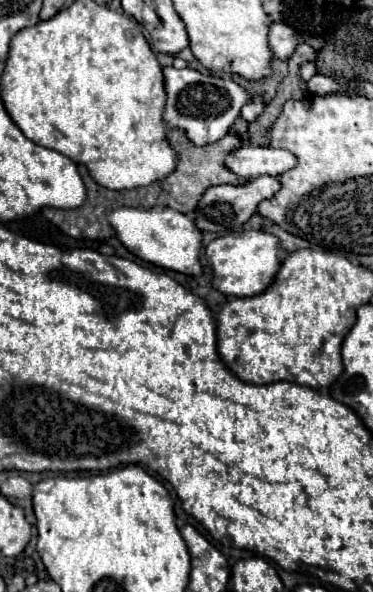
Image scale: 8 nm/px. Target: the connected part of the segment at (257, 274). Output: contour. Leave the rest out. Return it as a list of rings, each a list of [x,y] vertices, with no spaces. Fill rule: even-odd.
[[[236,231],[208,243],[206,261],[212,269],[212,287],[226,297],[252,297],[262,293],[274,279],[282,263],[278,239],[266,231]]]

